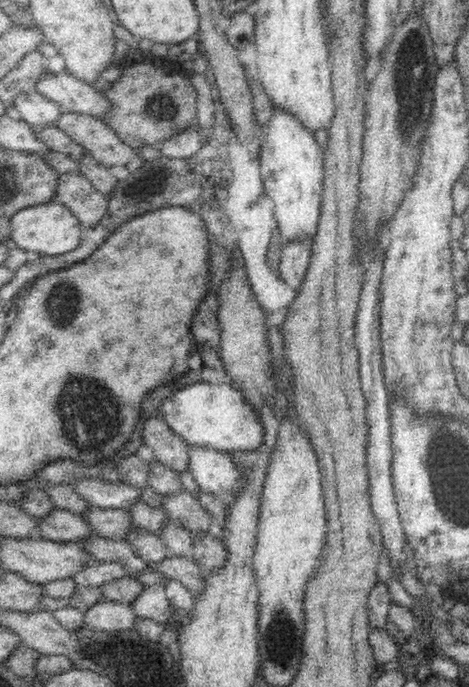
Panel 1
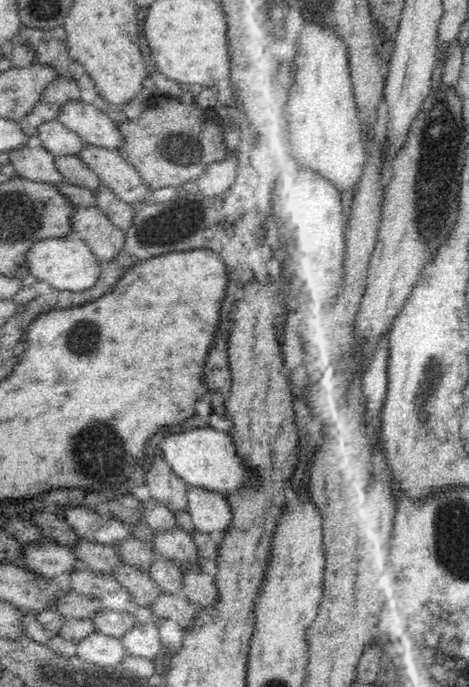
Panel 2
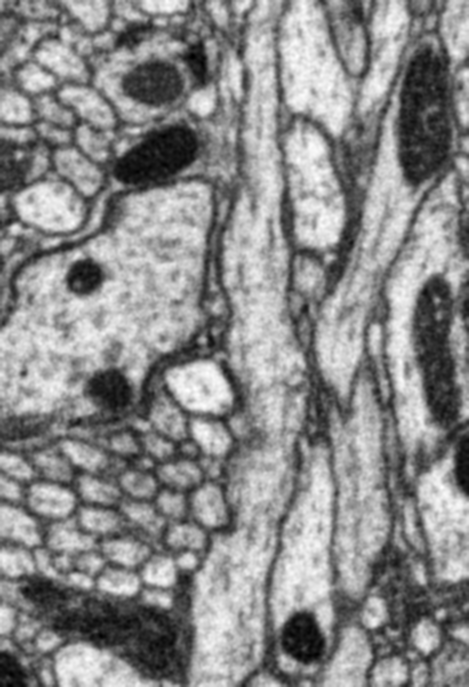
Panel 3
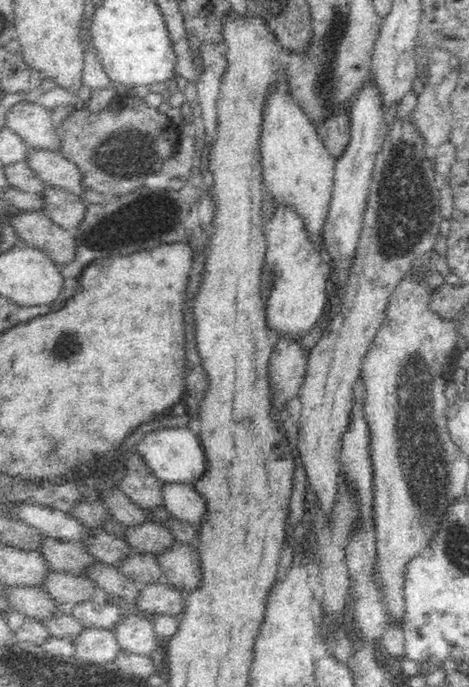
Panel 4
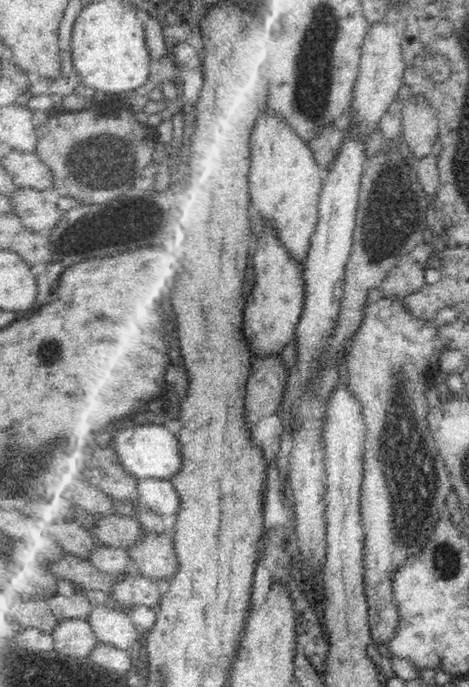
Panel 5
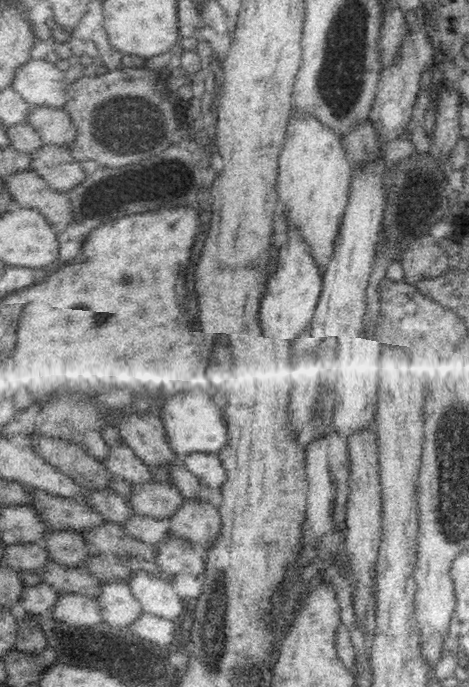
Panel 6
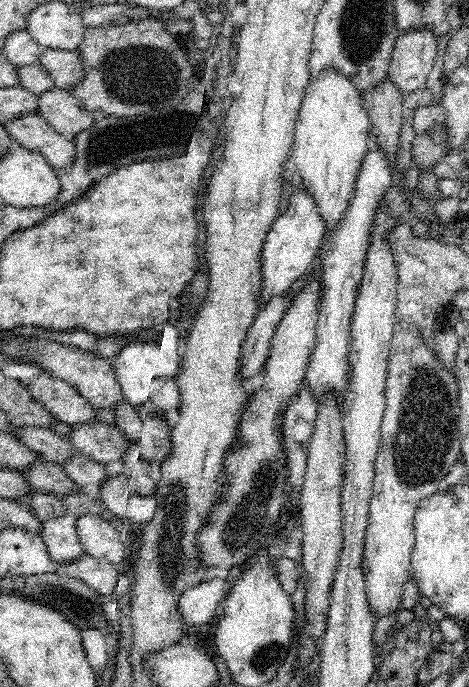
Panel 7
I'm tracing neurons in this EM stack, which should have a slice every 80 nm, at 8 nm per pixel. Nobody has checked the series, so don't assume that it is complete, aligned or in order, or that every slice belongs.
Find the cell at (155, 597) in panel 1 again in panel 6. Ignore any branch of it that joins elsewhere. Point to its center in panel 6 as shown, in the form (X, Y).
(155, 595)

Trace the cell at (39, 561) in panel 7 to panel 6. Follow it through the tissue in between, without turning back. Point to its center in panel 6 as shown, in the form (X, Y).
(78, 611)

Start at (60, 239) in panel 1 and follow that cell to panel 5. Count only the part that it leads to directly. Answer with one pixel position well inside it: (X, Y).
(0, 279)

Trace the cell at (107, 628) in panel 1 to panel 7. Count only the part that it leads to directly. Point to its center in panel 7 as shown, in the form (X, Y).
(60, 534)

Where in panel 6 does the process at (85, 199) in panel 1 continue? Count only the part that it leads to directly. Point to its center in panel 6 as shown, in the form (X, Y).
(28, 191)

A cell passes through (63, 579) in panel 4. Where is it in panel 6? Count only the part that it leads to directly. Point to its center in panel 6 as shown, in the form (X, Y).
(71, 549)

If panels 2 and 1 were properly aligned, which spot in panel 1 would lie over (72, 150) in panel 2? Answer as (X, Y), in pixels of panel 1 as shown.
(41, 114)

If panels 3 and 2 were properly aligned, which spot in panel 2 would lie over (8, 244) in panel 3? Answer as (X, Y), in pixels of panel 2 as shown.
(13, 296)

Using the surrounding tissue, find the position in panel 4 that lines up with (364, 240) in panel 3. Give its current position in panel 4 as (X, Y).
(344, 309)

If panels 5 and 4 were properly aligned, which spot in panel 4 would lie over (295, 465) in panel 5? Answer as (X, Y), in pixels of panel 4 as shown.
(311, 465)

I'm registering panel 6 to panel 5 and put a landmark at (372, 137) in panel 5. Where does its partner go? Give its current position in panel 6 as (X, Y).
(400, 119)

